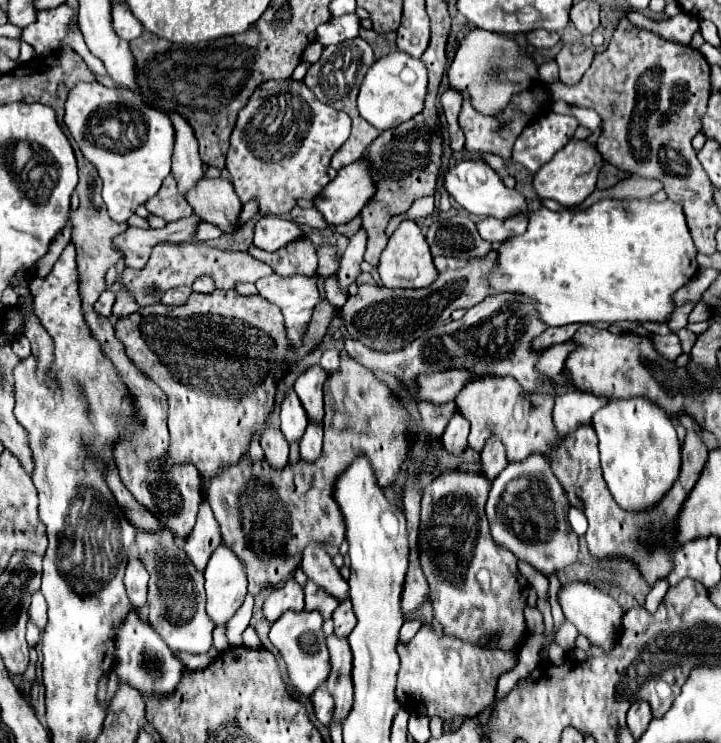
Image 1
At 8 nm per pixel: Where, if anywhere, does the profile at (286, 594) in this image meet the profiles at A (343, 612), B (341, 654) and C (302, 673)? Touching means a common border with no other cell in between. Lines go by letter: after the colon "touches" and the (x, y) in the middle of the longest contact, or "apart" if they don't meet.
A: apart
B: apart
C: touches (286, 611)

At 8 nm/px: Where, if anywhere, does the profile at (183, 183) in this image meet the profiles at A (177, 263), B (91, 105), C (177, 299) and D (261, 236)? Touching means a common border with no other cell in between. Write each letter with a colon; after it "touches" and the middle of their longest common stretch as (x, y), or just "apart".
A: apart
B: touches (174, 140)
C: apart
D: apart

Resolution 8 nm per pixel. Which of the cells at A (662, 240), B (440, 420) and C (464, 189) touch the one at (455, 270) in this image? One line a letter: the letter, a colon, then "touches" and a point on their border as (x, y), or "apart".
A: touches (492, 271)
B: apart
C: apart

